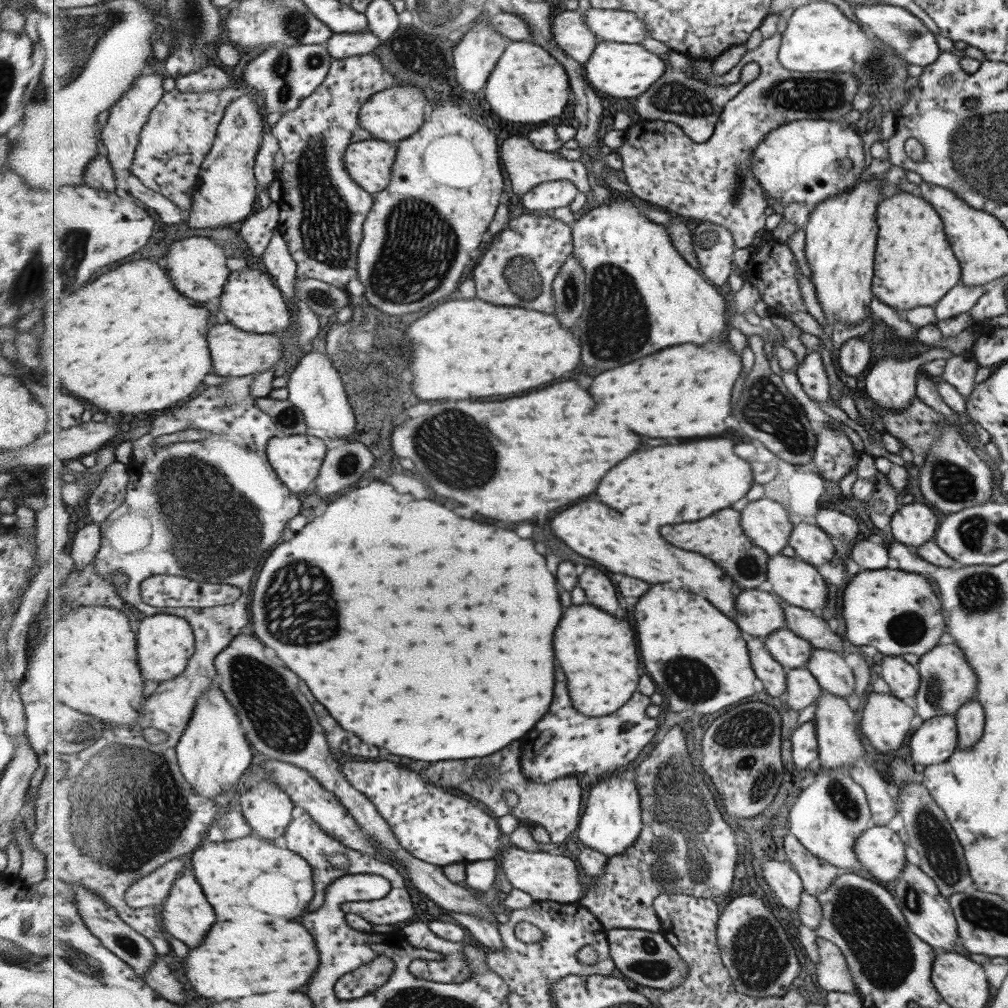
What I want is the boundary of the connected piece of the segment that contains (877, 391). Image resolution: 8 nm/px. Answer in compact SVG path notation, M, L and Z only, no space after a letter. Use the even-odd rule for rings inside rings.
M934 347L905 361L900 361L899 358L895 359L893 357L878 359L871 366L871 370L867 372L867 376L863 380L865 392L867 396L871 397L883 409L889 409L891 411L893 409L903 409L913 399L916 387L916 374L919 372L922 364L935 359L943 359L945 361L952 356L954 356L952 352L945 350L945 348Z

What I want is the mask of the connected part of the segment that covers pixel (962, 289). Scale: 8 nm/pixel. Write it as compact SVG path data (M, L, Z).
M963 284L955 285L951 288L939 302L934 306L935 320L947 320L947 318L955 318L955 316L967 313L977 301L981 292L984 292L985 286L967 286Z

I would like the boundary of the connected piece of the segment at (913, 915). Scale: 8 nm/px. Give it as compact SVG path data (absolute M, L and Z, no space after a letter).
M906 862L898 878L889 884L890 891L911 932L935 950L955 952L957 925L946 897L941 895L935 883L921 869Z

